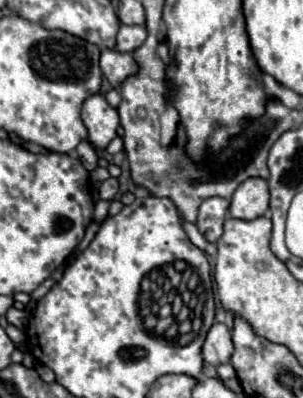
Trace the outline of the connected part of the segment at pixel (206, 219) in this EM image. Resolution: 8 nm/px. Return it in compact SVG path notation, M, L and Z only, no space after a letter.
M207 198L207 202L199 206L197 226L199 226L199 232L209 242L217 242L221 238L227 212L229 212L229 200L225 198Z

